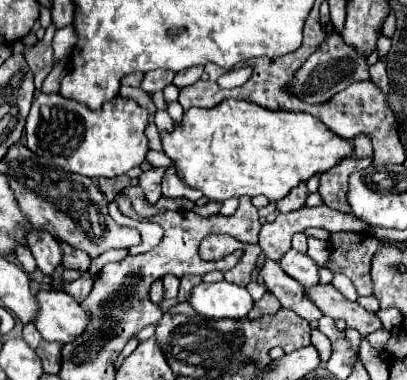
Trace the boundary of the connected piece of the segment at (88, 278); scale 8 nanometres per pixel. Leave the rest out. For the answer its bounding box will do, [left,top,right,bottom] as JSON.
[63,274,95,300]

